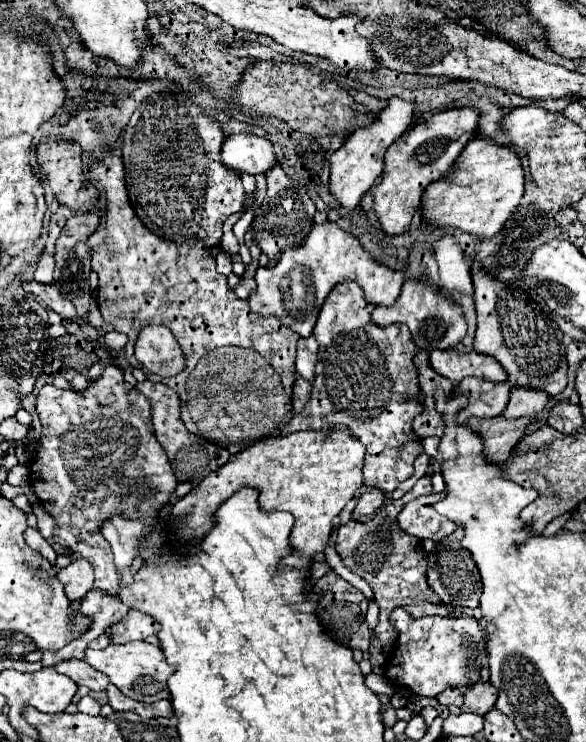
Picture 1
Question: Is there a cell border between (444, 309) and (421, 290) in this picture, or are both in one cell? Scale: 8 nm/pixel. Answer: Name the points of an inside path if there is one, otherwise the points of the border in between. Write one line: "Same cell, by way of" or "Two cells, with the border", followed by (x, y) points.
Same cell, by way of (439, 313), (427, 296)

